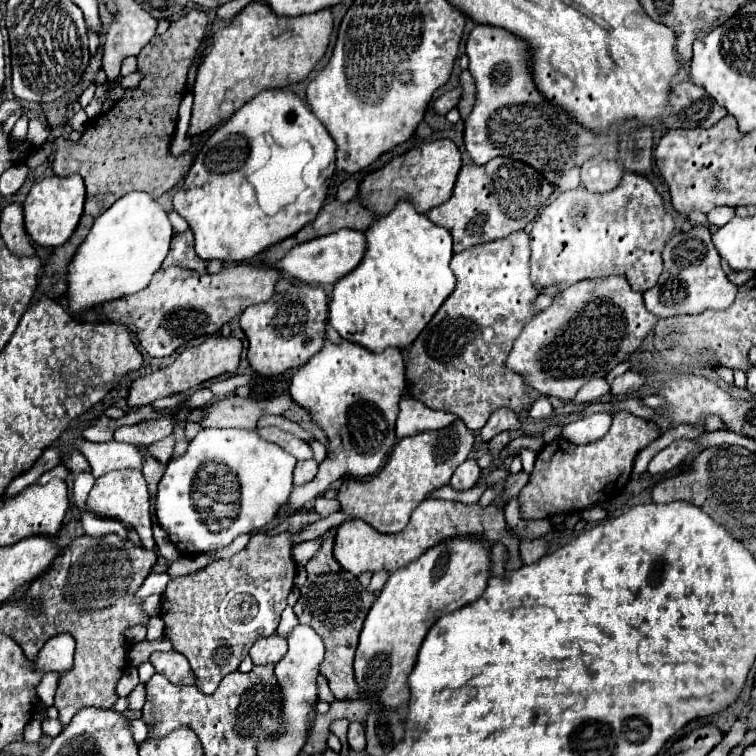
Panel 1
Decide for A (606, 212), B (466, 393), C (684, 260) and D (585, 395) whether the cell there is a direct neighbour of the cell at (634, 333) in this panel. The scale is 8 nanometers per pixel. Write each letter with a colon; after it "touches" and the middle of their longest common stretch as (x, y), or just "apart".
A: touches (605, 276)
B: touches (511, 348)
C: touches (647, 308)
D: touches (585, 383)

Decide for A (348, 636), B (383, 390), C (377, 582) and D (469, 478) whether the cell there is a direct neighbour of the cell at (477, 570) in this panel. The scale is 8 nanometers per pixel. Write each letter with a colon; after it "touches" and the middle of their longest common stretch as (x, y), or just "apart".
A: touches (357, 646)
B: apart
C: touches (384, 583)
D: apart

